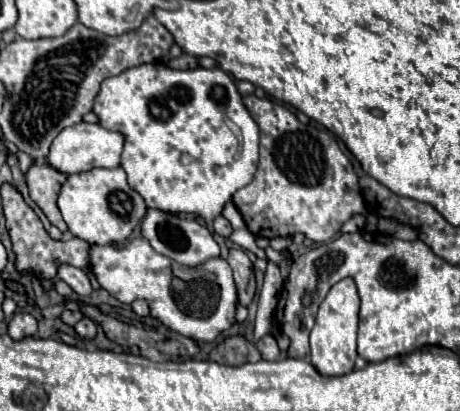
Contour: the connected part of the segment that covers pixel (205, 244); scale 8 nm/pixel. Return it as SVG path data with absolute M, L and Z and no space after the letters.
M158 208L146 210L146 216L142 220L142 236L150 242L150 246L158 254L164 254L164 256L168 256L184 266L198 266L198 264L206 262L208 258L220 256L220 246L214 240L212 232L204 224L200 224L196 218L174 216L170 212L164 212Z

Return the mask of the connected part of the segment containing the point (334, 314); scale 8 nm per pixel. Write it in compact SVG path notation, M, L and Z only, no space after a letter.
M352 278L334 284L320 304L316 324L310 332L310 362L322 376L342 376L354 368L356 360L356 330L359 324L360 298Z

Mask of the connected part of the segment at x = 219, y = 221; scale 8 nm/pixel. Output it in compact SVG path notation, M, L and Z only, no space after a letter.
M218 216L218 218L214 220L212 228L214 228L216 234L220 234L220 236L224 236L224 238L230 238L230 234L232 234L232 226L230 226L230 222L228 222L226 218L222 218L222 216Z

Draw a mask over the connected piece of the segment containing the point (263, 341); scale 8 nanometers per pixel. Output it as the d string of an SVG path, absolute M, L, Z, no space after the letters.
M272 336L260 338L260 340L256 342L256 348L258 348L258 352L262 354L264 360L278 360L278 356L280 356L278 344L276 344L276 340L274 340Z

